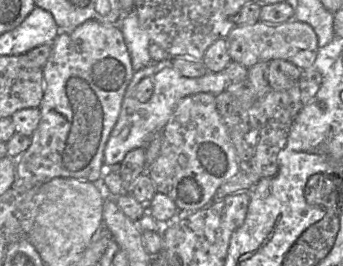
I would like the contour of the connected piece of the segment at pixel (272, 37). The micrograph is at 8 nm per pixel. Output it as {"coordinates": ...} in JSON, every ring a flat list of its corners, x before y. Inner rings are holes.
{"coordinates":[[289,20,281,24,267,24,257,21,254,24,236,25,226,37,229,55,246,68,259,62,268,63,282,59,296,65,300,70,313,66,318,54,318,38,313,28,298,20]]}

